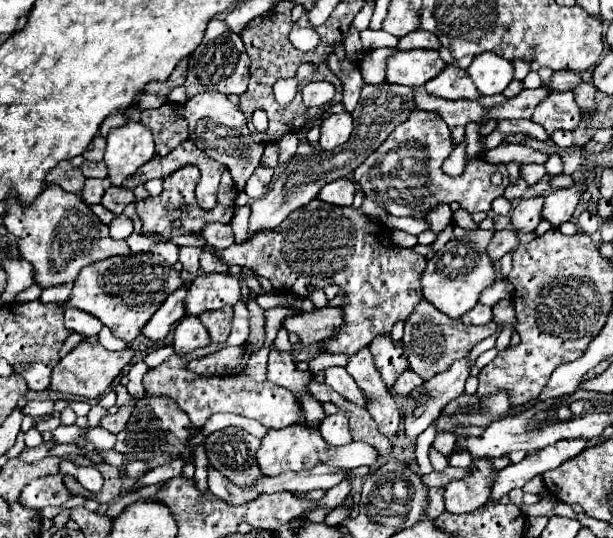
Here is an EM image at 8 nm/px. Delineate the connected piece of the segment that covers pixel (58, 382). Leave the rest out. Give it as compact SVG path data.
M79 343L53 369L49 389L59 391L59 393L69 393L69 395L79 395L83 399L97 399L101 393L105 393L111 387L111 383L123 371L123 367L129 365L131 357L133 357L133 351L127 351L127 349L111 353L111 351L103 349L103 345Z

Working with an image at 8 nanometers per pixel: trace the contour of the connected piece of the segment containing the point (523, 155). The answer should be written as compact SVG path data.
M501 143L499 147L483 153L483 159L487 159L489 163L545 163L547 161L547 155L539 153L539 151L533 151L531 147L527 145L507 145L507 143Z

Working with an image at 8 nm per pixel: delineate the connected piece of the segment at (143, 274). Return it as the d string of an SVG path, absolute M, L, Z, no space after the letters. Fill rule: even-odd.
M111 257L107 261L87 265L83 271L79 271L67 303L97 317L105 327L111 329L115 337L131 343L141 333L147 319L151 319L151 315L161 307L163 299L167 299L167 295L171 295L179 287L183 287L183 279L165 259L149 257L143 261L129 261L129 257L125 257L125 263L121 263L119 257ZM155 265L159 265L159 269L163 267L163 277L159 275L159 281L163 279L163 285L153 285L153 279L157 281L157 273L153 275L153 269L157 269Z

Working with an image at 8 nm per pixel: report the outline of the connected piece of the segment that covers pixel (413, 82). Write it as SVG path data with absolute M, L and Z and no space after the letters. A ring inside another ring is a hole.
M415 49L415 51L397 51L387 59L385 83L419 87L433 79L445 67L437 51Z

